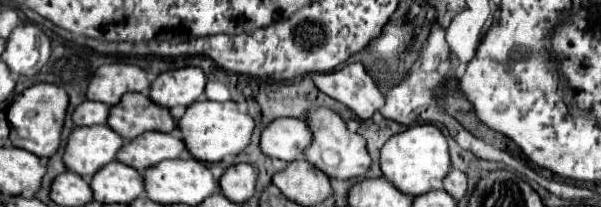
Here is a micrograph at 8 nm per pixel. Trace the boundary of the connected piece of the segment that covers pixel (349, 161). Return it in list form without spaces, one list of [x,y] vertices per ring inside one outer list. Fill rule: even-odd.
[[[319,108],[319,110],[315,110],[315,114],[311,114],[311,118],[307,122],[315,134],[311,146],[307,148],[307,154],[305,154],[307,162],[311,162],[315,168],[323,170],[329,178],[337,178],[337,180],[355,180],[355,178],[363,178],[369,172],[371,158],[367,154],[365,140],[359,134],[349,132],[345,122],[333,110]]]

